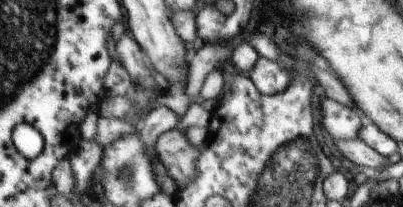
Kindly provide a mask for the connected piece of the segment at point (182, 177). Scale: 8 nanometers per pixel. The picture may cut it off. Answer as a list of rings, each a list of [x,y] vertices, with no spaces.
[[[185,129],[168,130],[157,141],[156,149],[160,161],[166,165],[168,175],[178,183],[179,190],[194,183],[198,177],[198,159],[201,150],[192,147]]]

